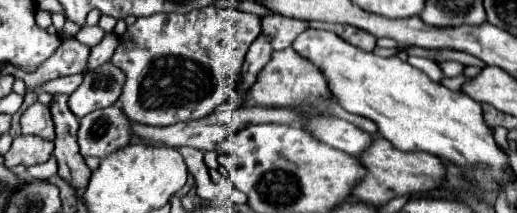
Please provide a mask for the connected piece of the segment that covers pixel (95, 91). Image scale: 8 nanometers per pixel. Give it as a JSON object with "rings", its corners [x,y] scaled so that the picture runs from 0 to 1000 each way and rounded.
{"rings":[[[197,300],[182,338],[162,347],[162,385],[151,432],[132,469],[135,516],[147,554],[159,554],[182,516],[217,498],[236,432],[236,338],[217,300]]]}

